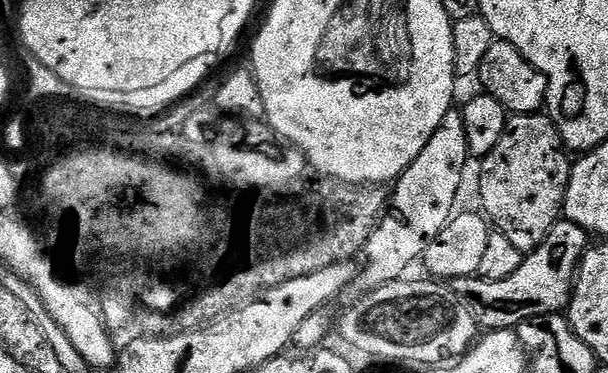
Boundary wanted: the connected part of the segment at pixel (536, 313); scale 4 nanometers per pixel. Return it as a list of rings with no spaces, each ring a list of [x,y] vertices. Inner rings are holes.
[[[558,221],[541,244],[534,251],[528,252],[522,258],[519,269],[505,277],[503,281],[487,281],[470,277],[468,279],[452,280],[453,296],[468,309],[478,328],[490,331],[507,331],[517,328],[528,319],[542,319],[545,315],[555,315],[564,312],[569,305],[569,298],[573,296],[573,284],[577,277],[577,268],[581,265],[581,258],[591,246],[590,232],[584,231],[579,225],[568,221]]]

